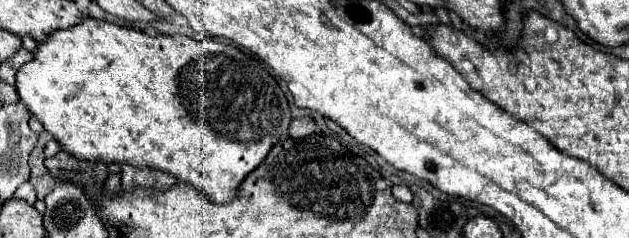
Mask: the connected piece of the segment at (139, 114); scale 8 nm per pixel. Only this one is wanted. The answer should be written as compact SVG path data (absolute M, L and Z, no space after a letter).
M86 17L84 23L78 23L70 29L60 29L54 31L44 43L38 45L38 51L34 53L34 59L26 65L16 75L16 89L20 95L20 101L28 107L28 111L44 125L44 129L60 143L62 149L70 151L78 159L86 161L102 161L102 163L118 163L118 165L132 165L132 167L150 167L158 171L166 171L174 175L178 181L190 183L198 189L202 189L214 203L230 203L246 179L250 171L254 171L270 153L270 149L288 135L288 125L292 121L290 117L290 107L288 101L276 83L274 75L268 71L268 67L262 63L262 73L260 73L260 61L258 57L240 47L234 47L230 43L220 43L214 39L190 39L184 35L156 35L150 37L142 31L120 27L108 21L92 19Z

